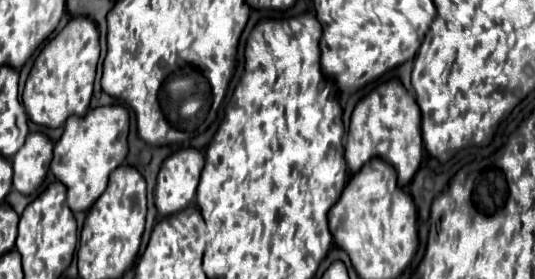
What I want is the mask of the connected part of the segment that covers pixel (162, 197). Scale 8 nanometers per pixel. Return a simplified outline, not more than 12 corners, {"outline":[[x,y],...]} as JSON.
{"outline":[[183,148],[163,162],[155,206],[171,216],[191,204],[205,156]]}

